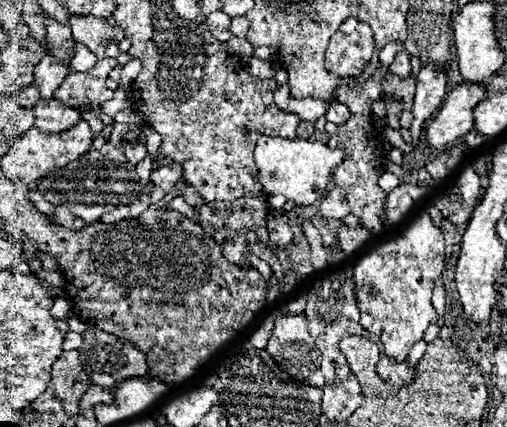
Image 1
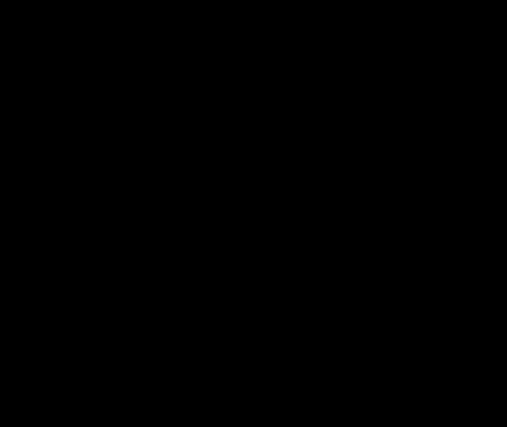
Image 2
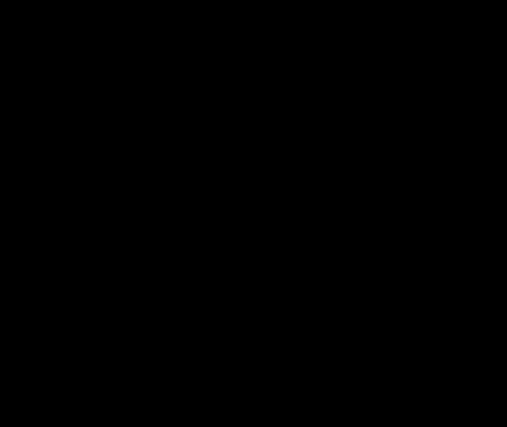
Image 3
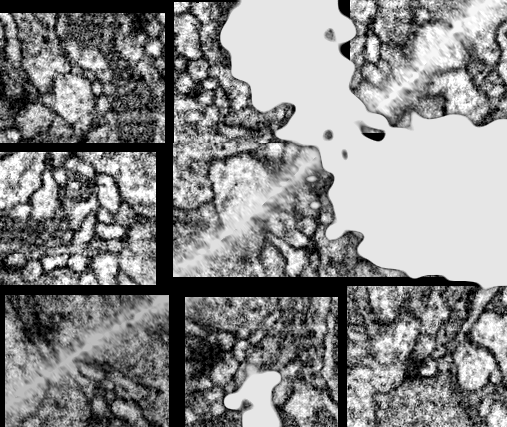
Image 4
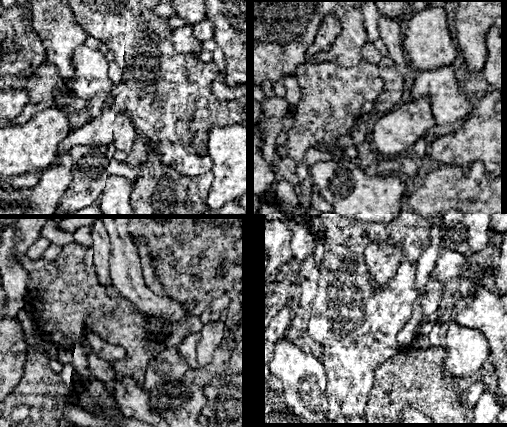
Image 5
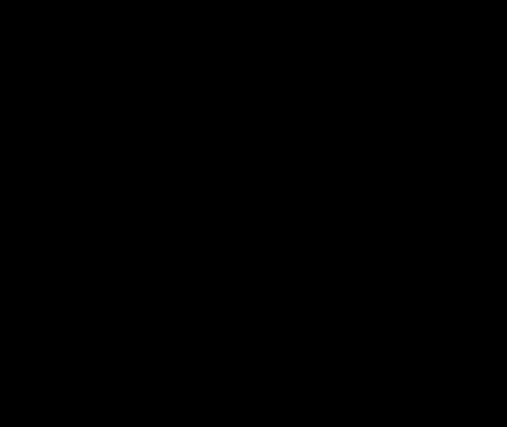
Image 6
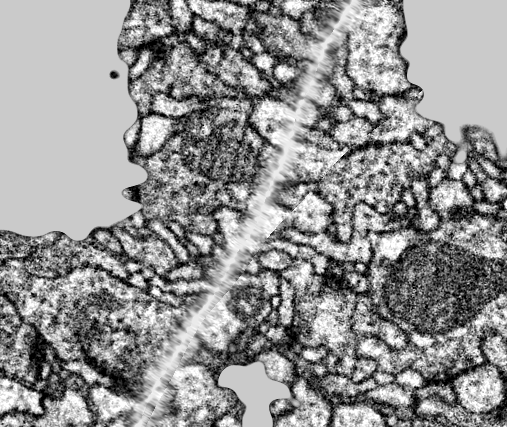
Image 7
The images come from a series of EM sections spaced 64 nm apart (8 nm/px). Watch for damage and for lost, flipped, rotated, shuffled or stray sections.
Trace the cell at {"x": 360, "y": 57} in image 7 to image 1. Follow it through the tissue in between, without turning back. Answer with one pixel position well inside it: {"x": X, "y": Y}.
{"x": 34, "y": 154}

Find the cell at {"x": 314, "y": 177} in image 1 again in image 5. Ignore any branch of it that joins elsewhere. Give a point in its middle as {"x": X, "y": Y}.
{"x": 239, "y": 168}

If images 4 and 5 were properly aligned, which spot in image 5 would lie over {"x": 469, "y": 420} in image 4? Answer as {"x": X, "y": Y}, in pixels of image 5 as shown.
{"x": 459, "y": 398}

